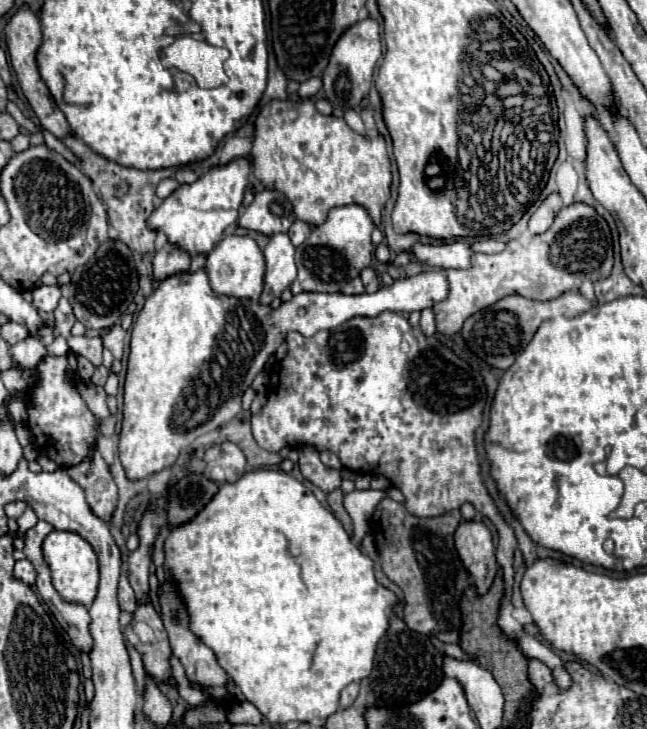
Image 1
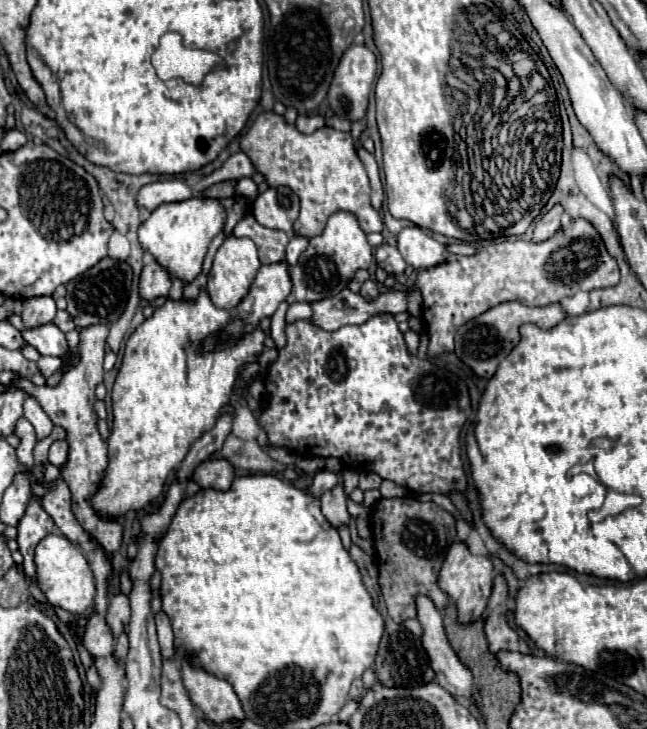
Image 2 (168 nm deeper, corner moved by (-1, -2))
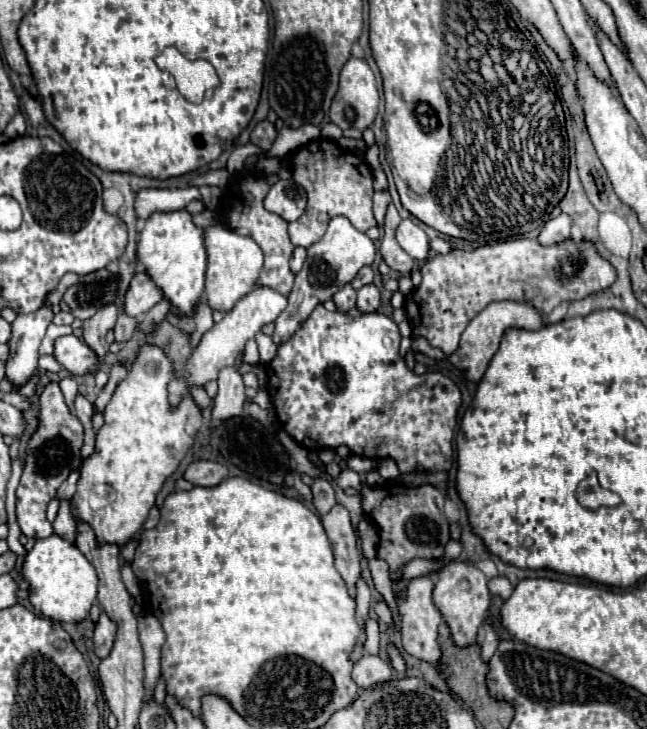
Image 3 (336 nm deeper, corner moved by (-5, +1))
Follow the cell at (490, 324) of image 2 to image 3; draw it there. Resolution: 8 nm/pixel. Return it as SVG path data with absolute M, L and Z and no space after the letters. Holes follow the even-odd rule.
M491 302L485 310L481 310L471 322L469 326L465 328L465 332L461 334L461 342L459 342L459 348L455 350L455 354L447 356L447 360L459 368L467 380L471 382L479 382L479 378L485 374L487 366L489 366L489 360L493 358L495 350L499 348L499 342L501 342L501 336L507 328L523 328L523 330L539 330L543 326L543 314L533 308L531 304L525 304L525 302Z

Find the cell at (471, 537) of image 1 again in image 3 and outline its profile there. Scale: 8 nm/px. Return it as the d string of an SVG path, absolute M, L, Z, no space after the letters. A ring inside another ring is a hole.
M453 562L437 572L433 604L441 612L445 624L449 626L455 646L463 648L477 640L479 626L483 624L483 618L489 608L489 600L491 598L489 598L489 590L487 590L487 578L475 566L469 566L465 562Z

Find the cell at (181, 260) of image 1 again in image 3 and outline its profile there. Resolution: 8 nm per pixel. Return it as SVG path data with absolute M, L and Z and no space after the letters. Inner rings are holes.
M139 272L133 276L129 290L125 292L123 310L125 310L125 314L139 318L139 314L145 314L147 310L151 310L157 302L161 302L161 298L163 298L163 294L151 282L151 278L145 272Z

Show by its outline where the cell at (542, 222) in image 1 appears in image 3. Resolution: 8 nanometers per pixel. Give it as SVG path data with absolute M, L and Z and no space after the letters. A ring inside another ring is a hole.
M559 214L557 218L551 218L539 234L539 242L543 246L553 246L569 238L571 238L571 218L567 218L567 214Z

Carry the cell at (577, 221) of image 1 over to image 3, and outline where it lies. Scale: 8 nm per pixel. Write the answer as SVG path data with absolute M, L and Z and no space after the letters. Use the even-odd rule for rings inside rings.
M507 240L507 242L497 242L497 244L487 244L487 246L479 246L479 248L475 248L475 250L469 250L469 252L465 252L465 250L451 250L449 254L445 254L445 256L441 256L441 254L437 254L437 256L433 256L433 258L429 258L425 264L423 264L423 268L421 268L421 274L423 274L423 280L421 280L421 284L405 298L405 312L407 312L407 318L411 320L411 326L413 326L413 338L425 338L431 346L435 346L435 348L441 348L445 354L453 354L455 350L457 350L457 344L459 344L459 334L465 330L465 326L487 306L487 304L491 304L491 302L495 302L495 300L515 300L515 302L525 302L525 304L531 304L531 306L535 306L541 314L551 314L551 310L555 308L555 306L559 306L561 302L573 302L573 300L581 300L581 298L585 298L585 296L589 296L589 294L593 294L593 292L599 292L599 290L605 290L605 288L609 288L613 282L615 282L615 268L607 262L607 260L603 260L599 254L597 254L597 250L595 250L595 246L591 244L591 242L579 242L579 244L575 244L573 240L567 240L567 242L561 242L561 244L555 244L555 246L541 246L537 240Z

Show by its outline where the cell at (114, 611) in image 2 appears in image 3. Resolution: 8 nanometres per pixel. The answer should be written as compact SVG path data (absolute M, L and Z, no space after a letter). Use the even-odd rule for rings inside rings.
M107 614L99 616L95 634L93 634L93 652L97 654L97 658L107 658L111 648L113 648L113 640L115 640L115 624L107 618Z

